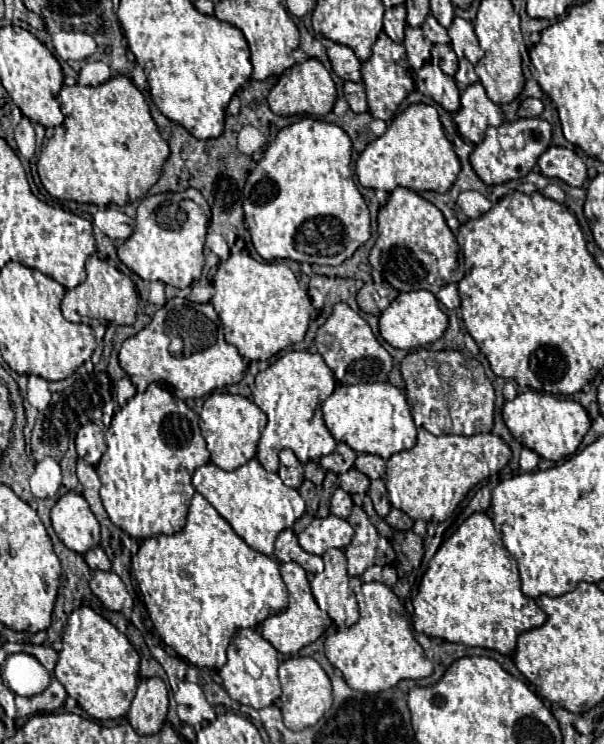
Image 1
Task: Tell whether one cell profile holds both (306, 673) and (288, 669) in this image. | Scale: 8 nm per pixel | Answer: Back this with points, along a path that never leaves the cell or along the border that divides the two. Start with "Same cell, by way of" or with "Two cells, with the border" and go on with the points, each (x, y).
Same cell, by way of (297, 668)

